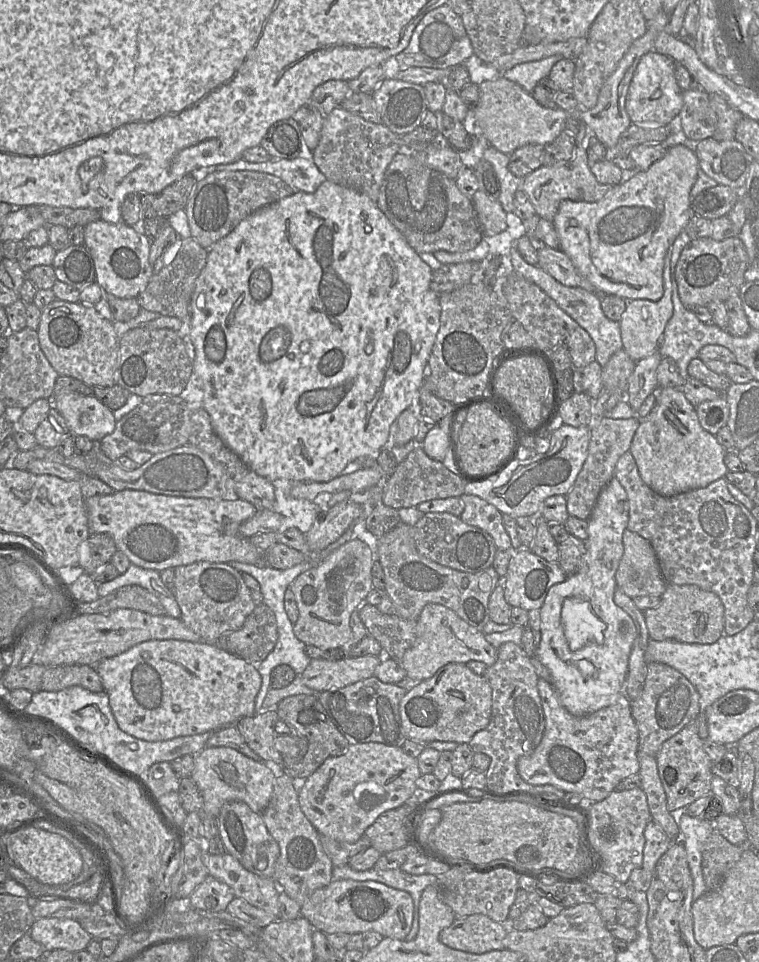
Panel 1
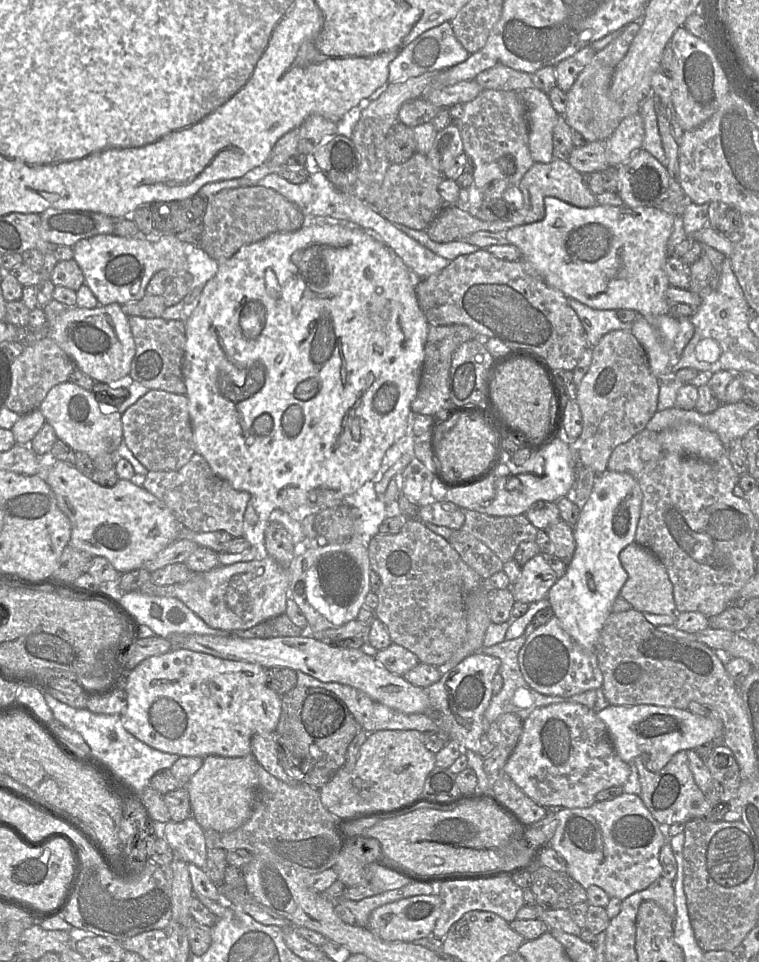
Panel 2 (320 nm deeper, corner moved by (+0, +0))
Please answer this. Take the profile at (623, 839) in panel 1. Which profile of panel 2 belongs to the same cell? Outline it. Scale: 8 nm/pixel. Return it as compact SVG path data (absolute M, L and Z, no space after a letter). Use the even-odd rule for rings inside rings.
M622 793L612 800L595 802L587 808L562 808L556 813L558 825L549 846L567 863L567 874L584 889L592 885L602 888L610 898L624 900L646 889L662 876L660 850L668 838L670 825L660 825L639 795Z

